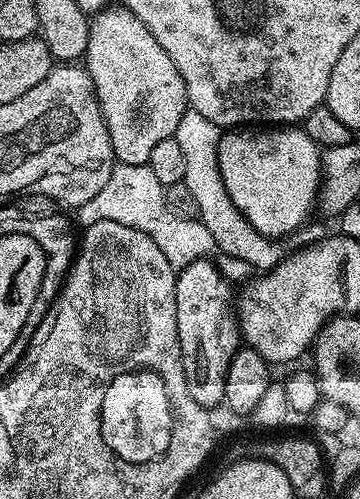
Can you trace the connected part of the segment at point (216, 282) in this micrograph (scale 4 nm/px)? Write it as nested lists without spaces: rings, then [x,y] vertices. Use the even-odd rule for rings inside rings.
[[[209,258],[192,261],[177,272],[176,333],[180,341],[184,381],[192,401],[214,409],[224,400],[224,381],[232,357],[240,350],[240,332],[236,314],[236,291],[229,279]]]

